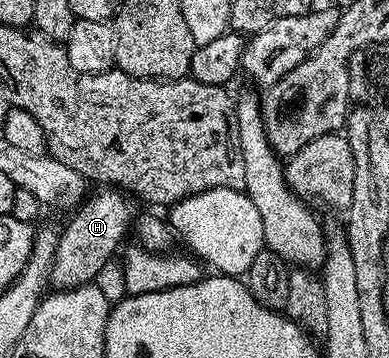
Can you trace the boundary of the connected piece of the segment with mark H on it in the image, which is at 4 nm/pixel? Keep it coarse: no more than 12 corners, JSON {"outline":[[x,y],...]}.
{"outline":[[122,191],[88,195],[62,225],[50,287],[95,281],[132,227]]}

